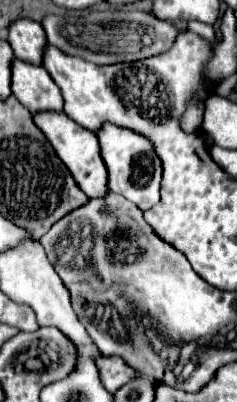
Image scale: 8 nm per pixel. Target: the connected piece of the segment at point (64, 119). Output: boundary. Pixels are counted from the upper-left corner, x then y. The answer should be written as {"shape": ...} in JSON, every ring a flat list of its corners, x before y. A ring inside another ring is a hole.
{"shape":[[34,112,34,124,44,132,44,136,54,146,58,158,68,166,76,184,86,192,88,198,100,198,108,192,108,172,100,156,98,138,94,132,82,128,74,120,70,120,64,112]]}

